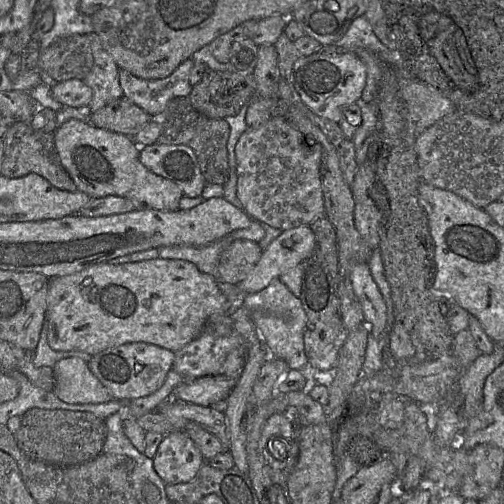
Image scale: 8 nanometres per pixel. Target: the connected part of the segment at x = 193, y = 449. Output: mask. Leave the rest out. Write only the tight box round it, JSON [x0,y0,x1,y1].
[153,430,205,485]

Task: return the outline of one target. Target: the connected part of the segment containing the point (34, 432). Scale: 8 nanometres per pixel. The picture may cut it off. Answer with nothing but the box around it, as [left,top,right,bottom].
[14,408,107,466]

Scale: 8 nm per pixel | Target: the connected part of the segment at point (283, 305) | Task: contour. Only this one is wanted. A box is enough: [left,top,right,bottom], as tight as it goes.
[236,278,309,370]

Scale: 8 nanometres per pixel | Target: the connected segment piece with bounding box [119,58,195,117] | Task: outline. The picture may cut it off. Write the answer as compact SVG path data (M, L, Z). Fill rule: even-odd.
M194 61L182 62L169 76L162 79L142 79L127 70L119 70L119 83L124 97L152 117L160 117L170 100L188 97L192 90L189 82Z

